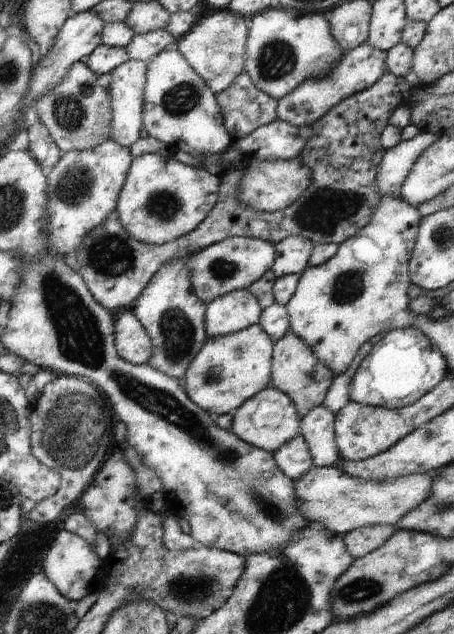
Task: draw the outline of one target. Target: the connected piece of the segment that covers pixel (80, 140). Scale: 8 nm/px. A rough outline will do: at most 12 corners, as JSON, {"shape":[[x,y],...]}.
{"shape":[[76,65],[35,100],[63,153],[110,138],[111,98]]}

